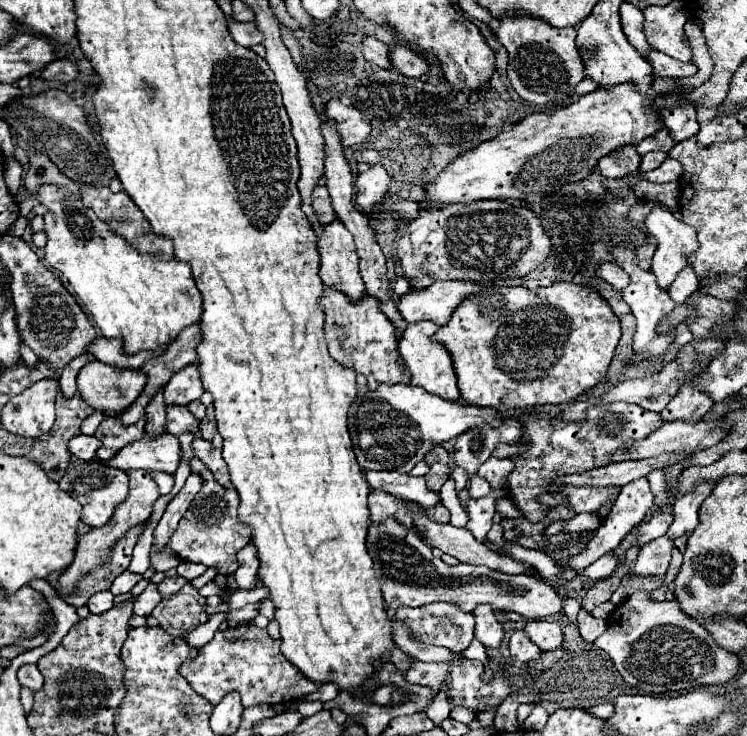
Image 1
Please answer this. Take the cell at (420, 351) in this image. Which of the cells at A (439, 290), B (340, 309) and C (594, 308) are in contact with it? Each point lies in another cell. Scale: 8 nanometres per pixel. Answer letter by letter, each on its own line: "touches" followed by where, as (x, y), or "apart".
A: touches (424, 320)
B: touches (403, 359)
C: touches (450, 360)

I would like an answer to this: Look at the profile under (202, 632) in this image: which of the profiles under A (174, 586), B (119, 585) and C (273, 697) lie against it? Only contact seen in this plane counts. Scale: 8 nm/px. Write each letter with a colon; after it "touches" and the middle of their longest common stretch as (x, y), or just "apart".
A: apart
B: apart
C: touches (209, 641)

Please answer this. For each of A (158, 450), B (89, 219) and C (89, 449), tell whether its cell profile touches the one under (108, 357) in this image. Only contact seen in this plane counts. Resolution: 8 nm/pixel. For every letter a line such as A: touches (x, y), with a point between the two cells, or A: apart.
A: apart
B: touches (123, 344)
C: apart

